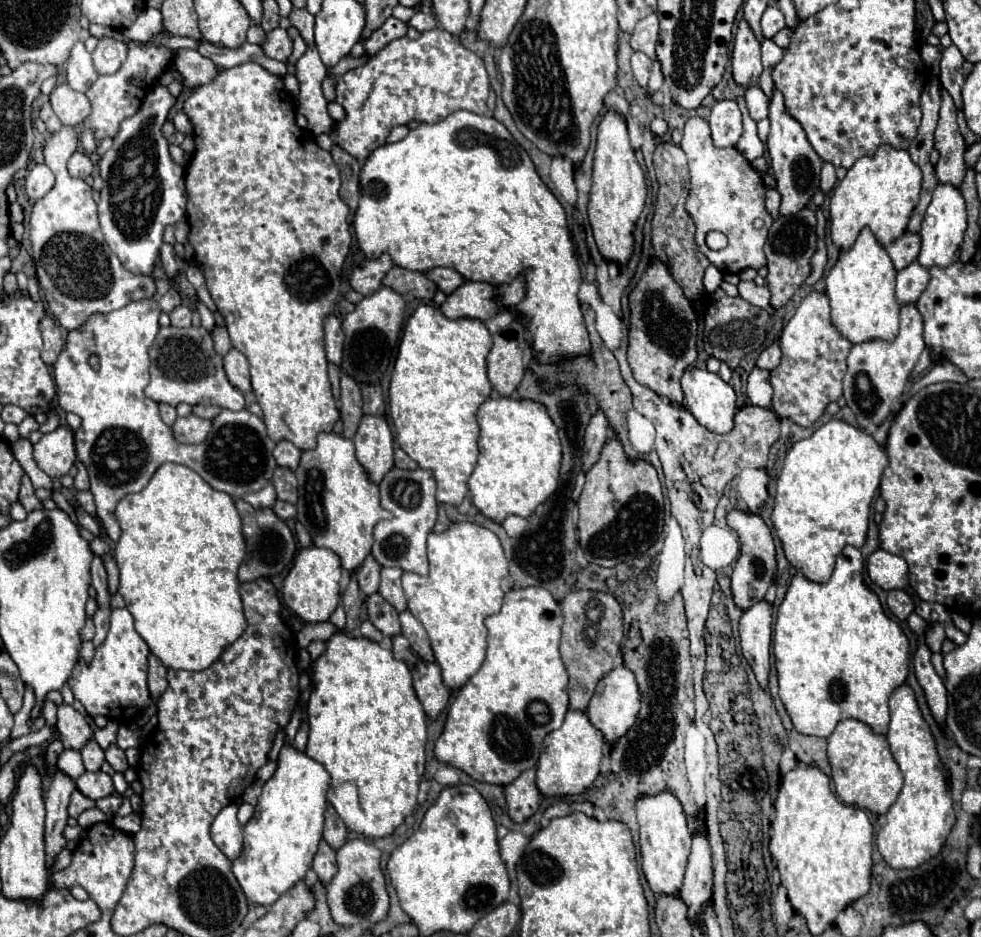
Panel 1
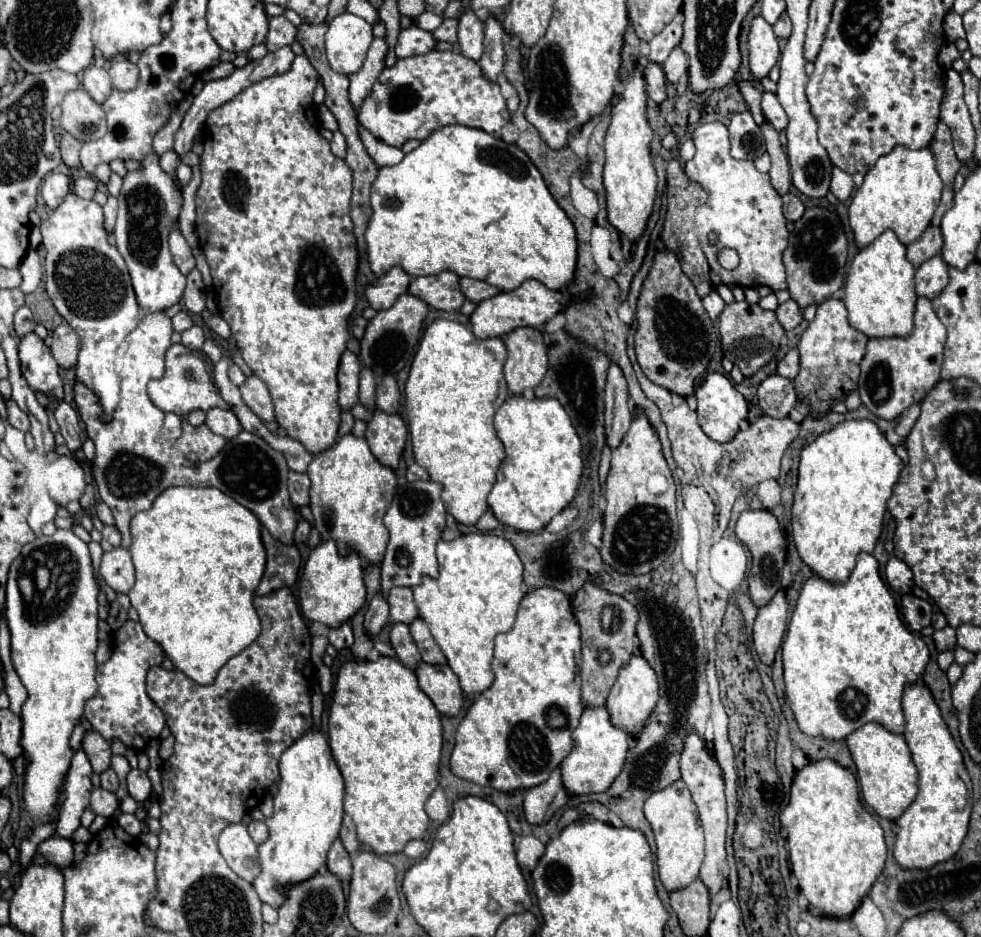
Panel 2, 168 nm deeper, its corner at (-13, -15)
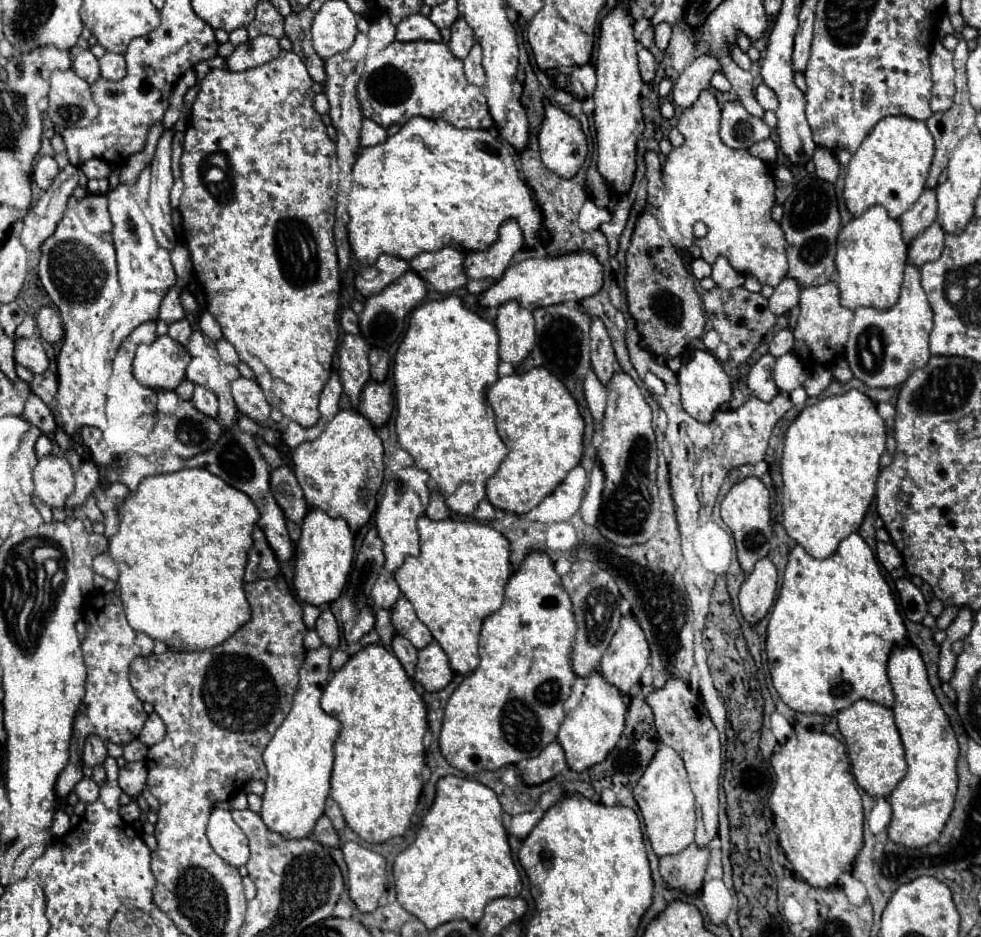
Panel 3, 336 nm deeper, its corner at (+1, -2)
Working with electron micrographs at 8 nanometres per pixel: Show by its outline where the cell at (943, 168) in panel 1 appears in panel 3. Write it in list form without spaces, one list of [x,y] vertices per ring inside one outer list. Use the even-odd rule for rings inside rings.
[[[941,42],[933,44],[931,50],[931,72],[933,72],[933,96],[931,96],[931,110],[945,112],[953,104],[953,52],[949,52]]]

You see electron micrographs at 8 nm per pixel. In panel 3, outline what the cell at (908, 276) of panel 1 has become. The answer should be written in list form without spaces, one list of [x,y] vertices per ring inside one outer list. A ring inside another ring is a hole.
[[[933,222],[923,234],[919,234],[911,244],[909,244],[909,264],[923,266],[925,262],[933,262],[941,256],[943,250],[943,240],[945,232],[941,230],[939,222]]]

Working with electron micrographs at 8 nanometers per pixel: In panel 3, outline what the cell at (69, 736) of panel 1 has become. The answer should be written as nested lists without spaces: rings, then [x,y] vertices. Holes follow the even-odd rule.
[[[89,736],[85,746],[83,746],[83,764],[93,768],[97,764],[103,764],[105,758],[107,758],[105,742],[99,736]]]

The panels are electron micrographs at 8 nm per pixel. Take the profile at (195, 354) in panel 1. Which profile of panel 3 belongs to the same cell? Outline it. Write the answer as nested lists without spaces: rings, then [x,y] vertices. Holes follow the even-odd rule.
[[[159,336],[153,344],[141,344],[133,360],[133,376],[155,390],[175,390],[185,378],[191,356],[177,340]]]

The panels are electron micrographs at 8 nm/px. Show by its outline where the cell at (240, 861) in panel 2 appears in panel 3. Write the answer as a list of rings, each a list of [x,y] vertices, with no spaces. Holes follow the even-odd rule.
[[[213,810],[209,816],[207,838],[213,850],[231,866],[239,868],[249,860],[247,836],[233,822],[229,810]]]

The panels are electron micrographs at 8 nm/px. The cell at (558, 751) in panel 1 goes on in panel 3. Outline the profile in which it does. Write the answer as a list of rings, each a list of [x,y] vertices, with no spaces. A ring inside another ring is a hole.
[[[595,670],[587,678],[577,676],[571,688],[571,696],[565,700],[565,722],[559,728],[557,742],[563,746],[567,764],[575,772],[583,772],[593,764],[599,764],[607,754],[617,746],[623,728],[625,728],[627,706],[621,692],[601,678],[601,672]]]

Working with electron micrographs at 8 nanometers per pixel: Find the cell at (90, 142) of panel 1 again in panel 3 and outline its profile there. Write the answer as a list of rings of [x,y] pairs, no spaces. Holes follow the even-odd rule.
[[[97,158],[85,162],[85,164],[81,166],[81,170],[83,170],[83,174],[85,174],[88,179],[109,178],[111,174],[111,166],[109,166],[107,162],[103,162],[103,160],[97,160]]]

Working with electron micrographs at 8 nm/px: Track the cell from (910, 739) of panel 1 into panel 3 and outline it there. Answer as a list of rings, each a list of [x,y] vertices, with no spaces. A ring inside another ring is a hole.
[[[913,644],[893,646],[887,662],[887,674],[895,692],[895,724],[899,728],[905,754],[907,754],[907,774],[891,792],[889,802],[893,808],[889,824],[889,840],[907,846],[921,848],[935,842],[953,810],[955,794],[958,790],[957,756],[959,744],[955,732],[939,706],[933,688],[927,680],[927,670],[919,650]]]

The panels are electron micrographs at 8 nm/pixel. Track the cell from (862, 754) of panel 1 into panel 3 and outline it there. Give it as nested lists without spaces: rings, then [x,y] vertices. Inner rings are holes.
[[[857,700],[853,706],[837,714],[837,722],[841,734],[847,740],[851,772],[857,784],[873,798],[887,798],[907,772],[905,750],[899,730],[893,722],[893,710],[871,700]]]

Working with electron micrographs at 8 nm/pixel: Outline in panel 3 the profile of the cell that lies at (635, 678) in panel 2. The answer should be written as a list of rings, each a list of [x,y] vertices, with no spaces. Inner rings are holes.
[[[627,614],[621,618],[619,630],[611,638],[611,644],[601,658],[599,670],[609,684],[621,690],[621,694],[629,694],[629,690],[641,680],[647,664],[649,644],[645,642],[645,632],[633,614]]]

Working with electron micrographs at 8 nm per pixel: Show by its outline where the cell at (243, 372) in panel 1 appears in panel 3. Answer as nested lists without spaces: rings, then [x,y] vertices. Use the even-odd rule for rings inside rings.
[[[237,378],[231,382],[231,394],[235,398],[237,410],[245,416],[249,416],[253,422],[265,422],[271,414],[271,406],[265,400],[263,390],[259,388],[259,384],[255,380],[247,380],[247,378]]]

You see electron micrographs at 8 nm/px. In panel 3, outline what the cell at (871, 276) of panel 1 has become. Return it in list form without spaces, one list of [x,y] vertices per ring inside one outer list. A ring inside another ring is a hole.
[[[871,206],[861,216],[855,216],[837,236],[837,286],[841,304],[849,310],[859,306],[889,308],[901,292],[903,268],[907,264],[907,244],[901,238],[901,226],[883,206]]]

